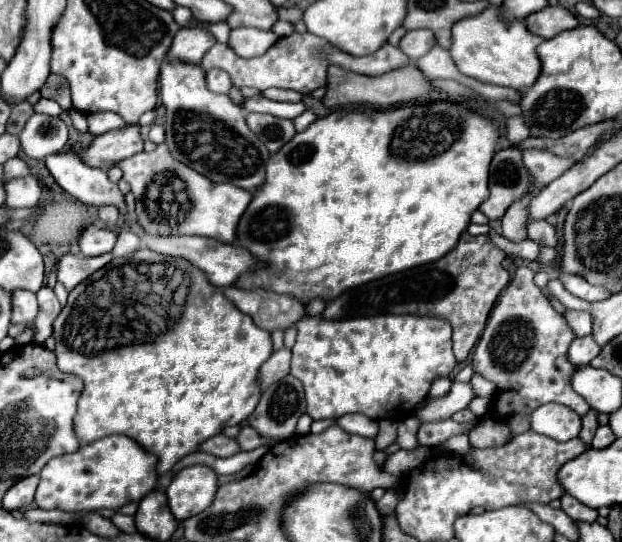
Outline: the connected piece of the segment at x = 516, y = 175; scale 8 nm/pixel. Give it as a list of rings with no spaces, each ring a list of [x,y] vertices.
[[[509,147],[497,151],[491,161],[489,173],[489,199],[481,203],[481,211],[489,219],[501,219],[511,203],[527,197],[533,191],[535,181],[527,167],[523,167],[521,151],[517,147]]]

